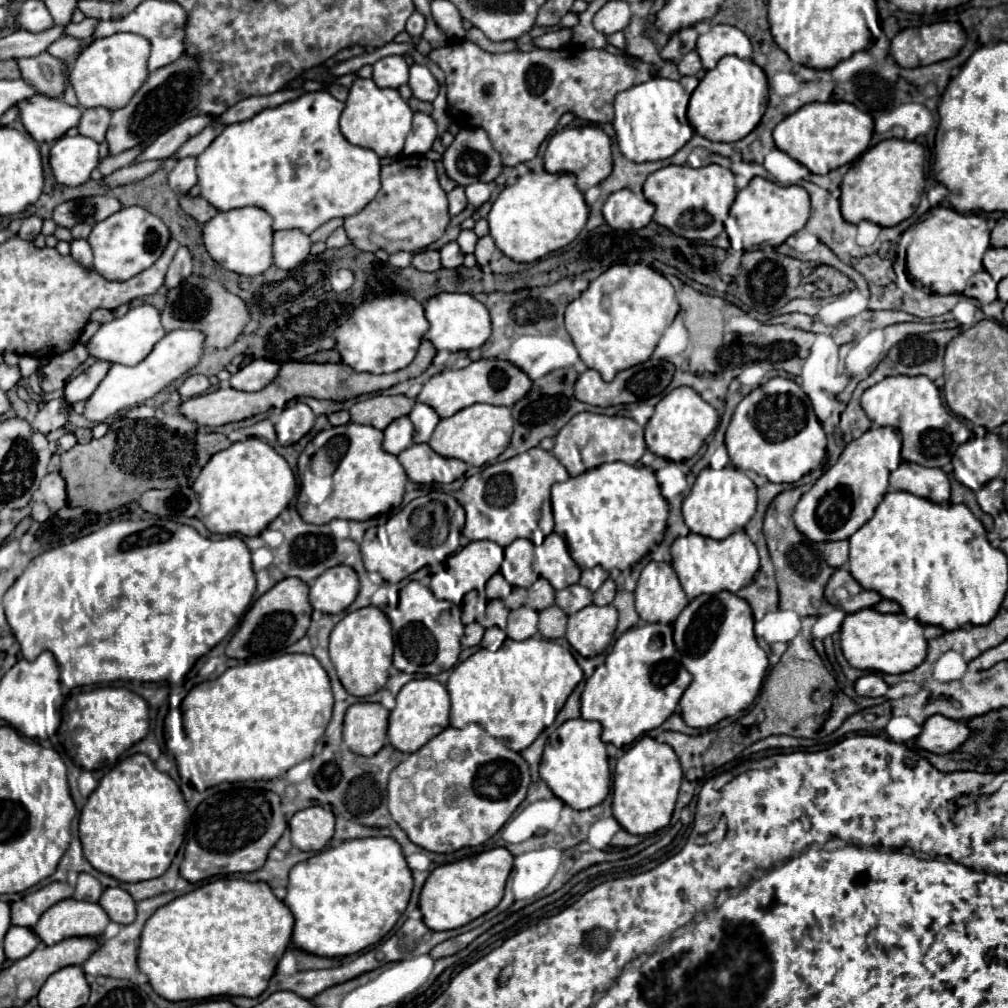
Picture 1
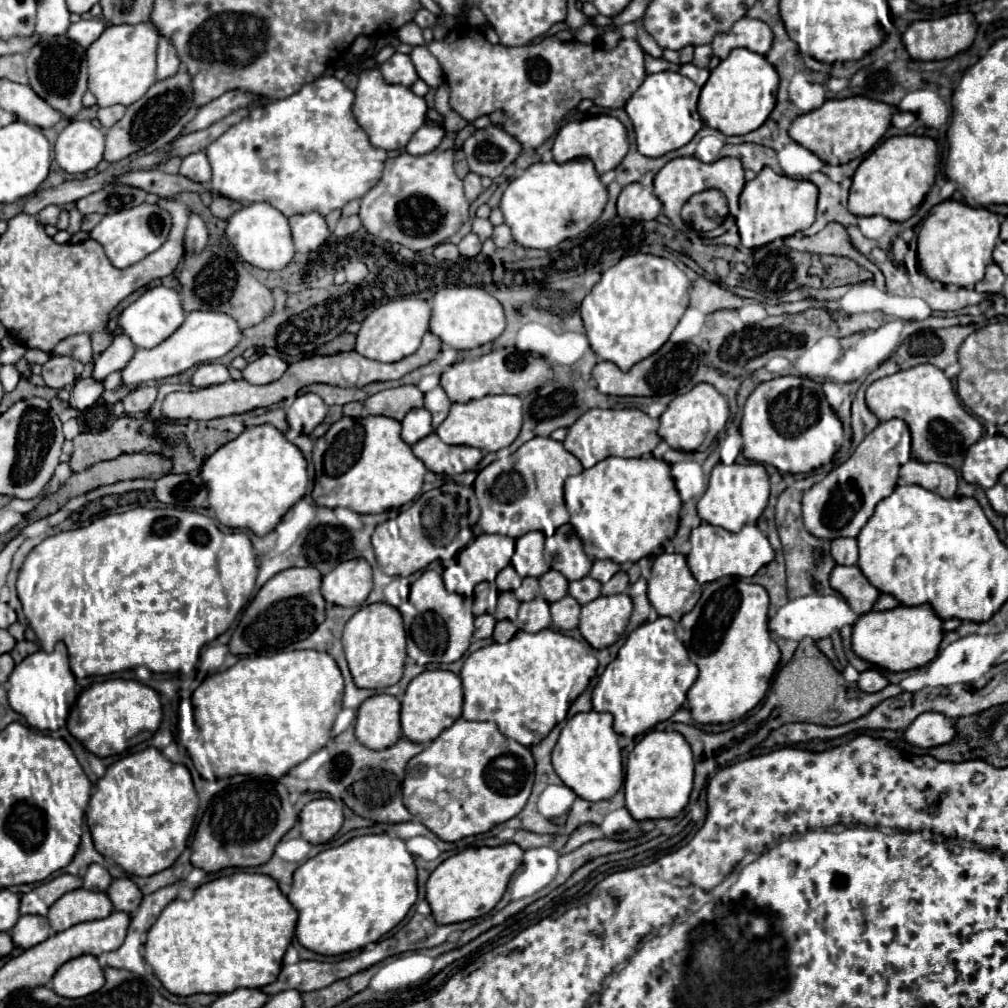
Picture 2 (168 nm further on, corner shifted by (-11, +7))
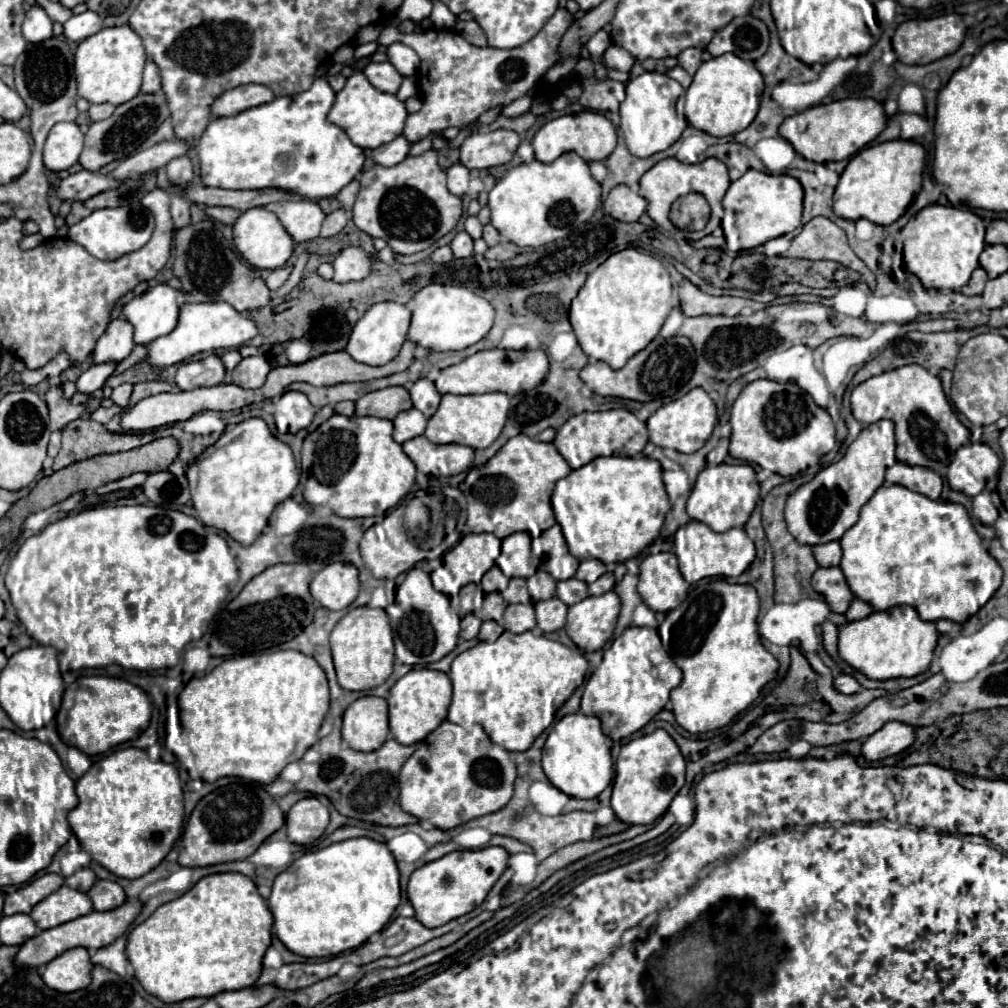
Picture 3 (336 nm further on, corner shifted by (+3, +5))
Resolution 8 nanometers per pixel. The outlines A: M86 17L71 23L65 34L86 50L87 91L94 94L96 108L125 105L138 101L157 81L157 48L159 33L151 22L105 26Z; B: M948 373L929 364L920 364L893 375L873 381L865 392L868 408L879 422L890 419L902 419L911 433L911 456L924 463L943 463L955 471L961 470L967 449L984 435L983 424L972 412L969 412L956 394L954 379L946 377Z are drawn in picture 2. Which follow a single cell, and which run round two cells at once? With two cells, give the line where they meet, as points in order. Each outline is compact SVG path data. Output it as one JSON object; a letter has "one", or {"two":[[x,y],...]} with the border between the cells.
{"A":{"two":[[106,26],[96,38],[86,50]]},"B":"one"}

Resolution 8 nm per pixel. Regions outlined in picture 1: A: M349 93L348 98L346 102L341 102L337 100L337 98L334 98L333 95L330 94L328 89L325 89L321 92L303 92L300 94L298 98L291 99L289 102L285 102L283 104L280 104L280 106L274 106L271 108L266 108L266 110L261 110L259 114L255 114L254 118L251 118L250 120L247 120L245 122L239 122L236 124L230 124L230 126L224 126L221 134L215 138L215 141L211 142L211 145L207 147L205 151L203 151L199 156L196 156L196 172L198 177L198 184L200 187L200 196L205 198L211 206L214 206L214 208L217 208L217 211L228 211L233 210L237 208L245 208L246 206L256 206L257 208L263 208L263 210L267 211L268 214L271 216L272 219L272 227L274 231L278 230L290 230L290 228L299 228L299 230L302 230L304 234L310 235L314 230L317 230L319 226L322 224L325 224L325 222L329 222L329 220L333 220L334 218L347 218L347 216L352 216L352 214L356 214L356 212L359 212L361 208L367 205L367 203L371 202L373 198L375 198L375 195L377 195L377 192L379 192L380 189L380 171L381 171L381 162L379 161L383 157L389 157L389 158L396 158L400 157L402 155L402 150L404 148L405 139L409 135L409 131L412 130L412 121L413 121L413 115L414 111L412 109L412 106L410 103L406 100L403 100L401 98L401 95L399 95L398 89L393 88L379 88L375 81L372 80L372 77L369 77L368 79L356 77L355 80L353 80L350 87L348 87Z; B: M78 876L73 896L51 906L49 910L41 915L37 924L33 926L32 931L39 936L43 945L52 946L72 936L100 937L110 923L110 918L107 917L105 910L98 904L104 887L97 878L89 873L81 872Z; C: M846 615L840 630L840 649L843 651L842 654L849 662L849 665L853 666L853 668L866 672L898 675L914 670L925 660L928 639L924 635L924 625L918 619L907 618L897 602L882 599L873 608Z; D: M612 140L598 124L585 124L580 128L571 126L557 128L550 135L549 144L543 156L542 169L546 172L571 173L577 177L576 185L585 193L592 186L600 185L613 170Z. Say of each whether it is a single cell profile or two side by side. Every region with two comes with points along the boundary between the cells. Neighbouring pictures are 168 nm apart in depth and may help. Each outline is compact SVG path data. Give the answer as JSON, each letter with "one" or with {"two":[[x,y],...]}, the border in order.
{"A":{"two":[[344,102],[344,108],[339,117],[340,131],[352,143],[370,149],[379,159]]},"B":{"two":[[71,897],[84,899],[97,902]]},"C":{"two":[[873,609],[883,613],[901,613]]},"D":"one"}

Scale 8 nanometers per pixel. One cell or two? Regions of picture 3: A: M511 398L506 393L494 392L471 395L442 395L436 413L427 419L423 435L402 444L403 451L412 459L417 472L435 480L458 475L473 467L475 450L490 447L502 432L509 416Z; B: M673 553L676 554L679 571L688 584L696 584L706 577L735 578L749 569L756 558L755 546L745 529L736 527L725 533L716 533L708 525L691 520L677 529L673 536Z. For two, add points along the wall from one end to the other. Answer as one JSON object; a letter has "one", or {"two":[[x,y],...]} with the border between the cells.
{"A":{"two":[[423,435],[433,442],[466,444],[475,449]]},"B":"one"}

